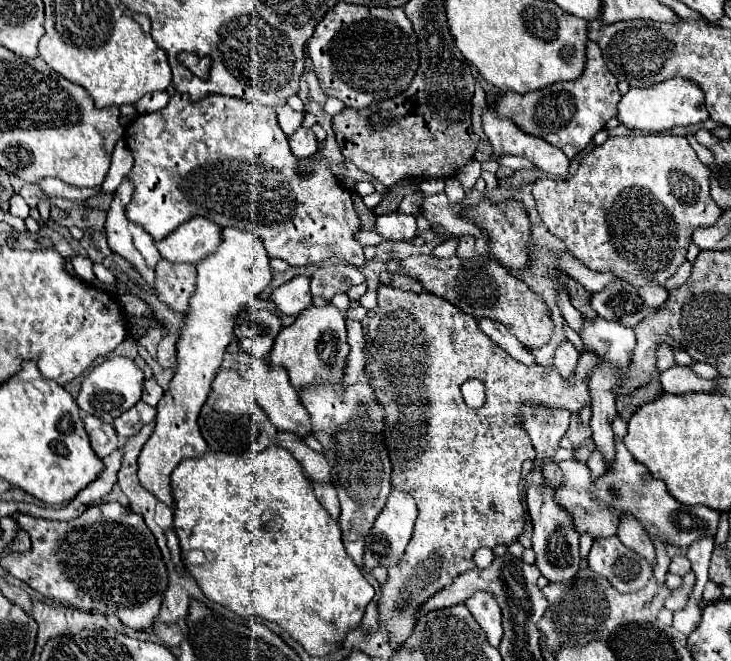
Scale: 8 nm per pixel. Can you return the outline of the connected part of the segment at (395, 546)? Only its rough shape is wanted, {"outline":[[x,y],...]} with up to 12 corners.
{"outline":[[393,489],[365,539],[363,563],[391,567],[411,541],[417,505]]}

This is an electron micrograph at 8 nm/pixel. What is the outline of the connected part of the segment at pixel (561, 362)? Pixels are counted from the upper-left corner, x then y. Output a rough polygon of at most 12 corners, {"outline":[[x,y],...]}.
{"outline":[[565,341],[555,351],[555,367],[561,377],[575,373],[579,351]]}

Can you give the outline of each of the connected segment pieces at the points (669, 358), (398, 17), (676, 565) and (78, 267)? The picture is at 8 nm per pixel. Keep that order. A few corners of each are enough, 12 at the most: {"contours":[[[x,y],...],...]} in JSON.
{"contours":[[[671,347],[657,349],[657,367],[665,371],[675,365]],[[339,1],[307,53],[353,109],[395,97],[419,65],[401,7]],[[685,555],[671,559],[669,571],[685,575],[691,571],[691,563]],[[71,257],[75,273],[93,283],[95,275],[91,271],[91,259]]]}

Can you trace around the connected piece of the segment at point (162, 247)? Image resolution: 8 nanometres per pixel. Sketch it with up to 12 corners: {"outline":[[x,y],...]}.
{"outline":[[193,217],[157,243],[173,263],[197,263],[223,241],[221,227]]}

